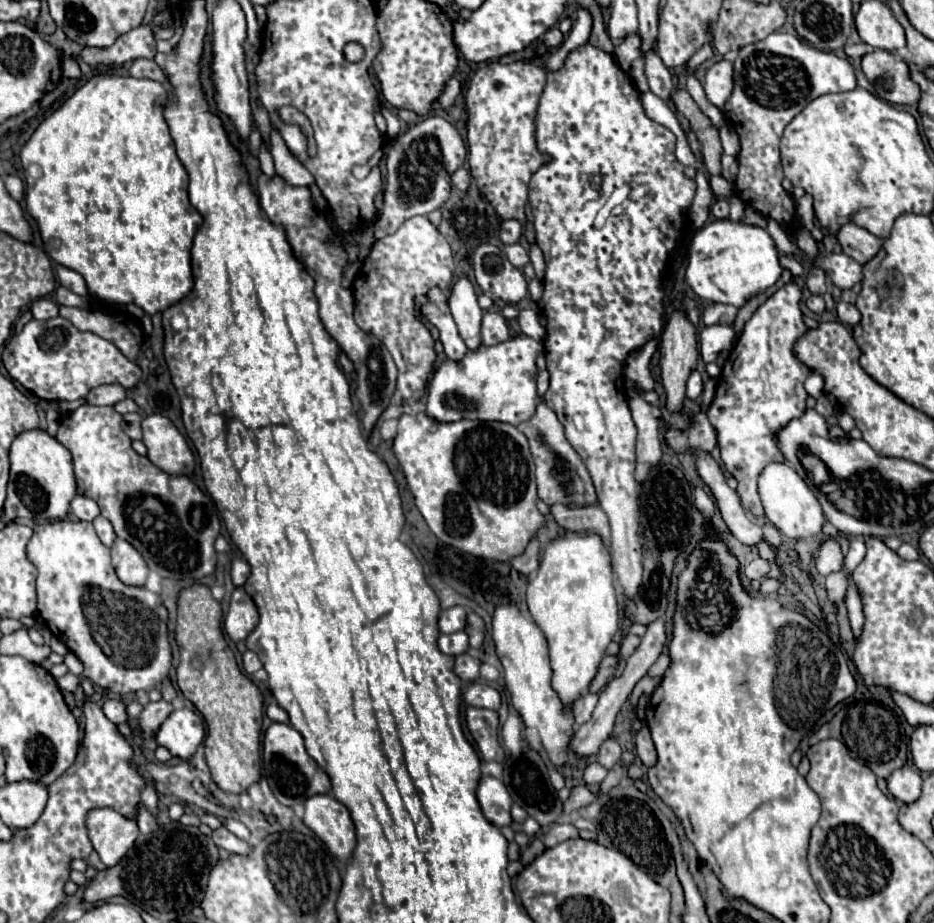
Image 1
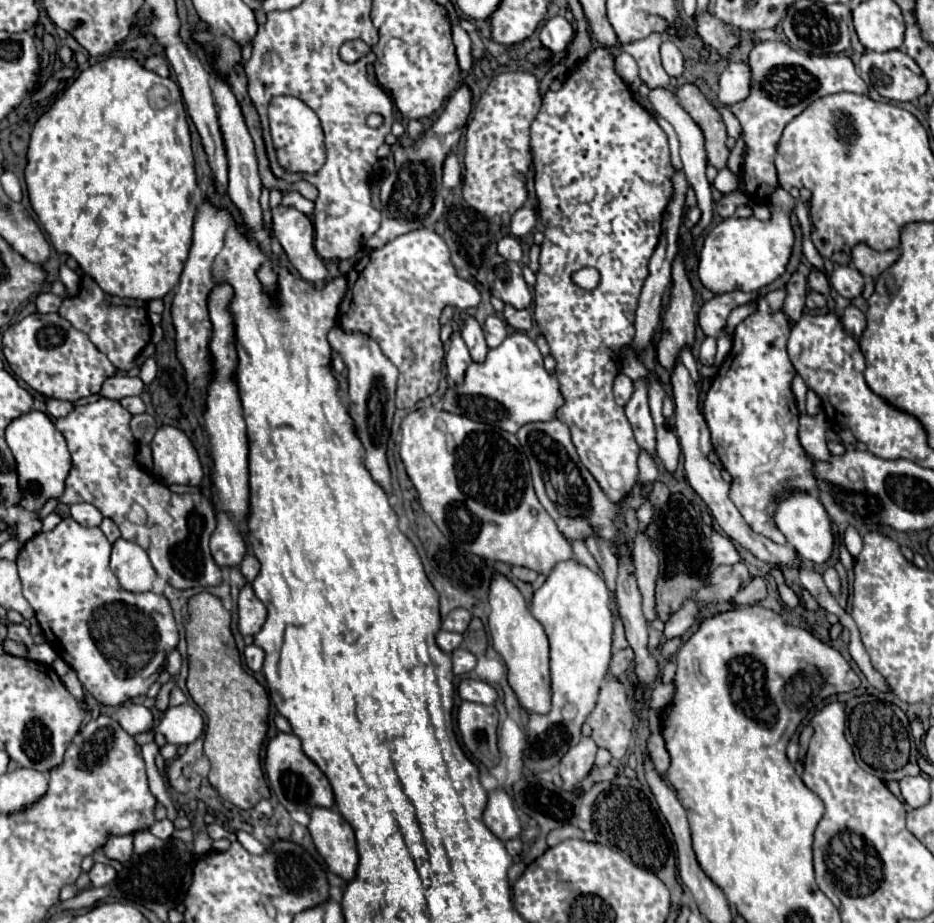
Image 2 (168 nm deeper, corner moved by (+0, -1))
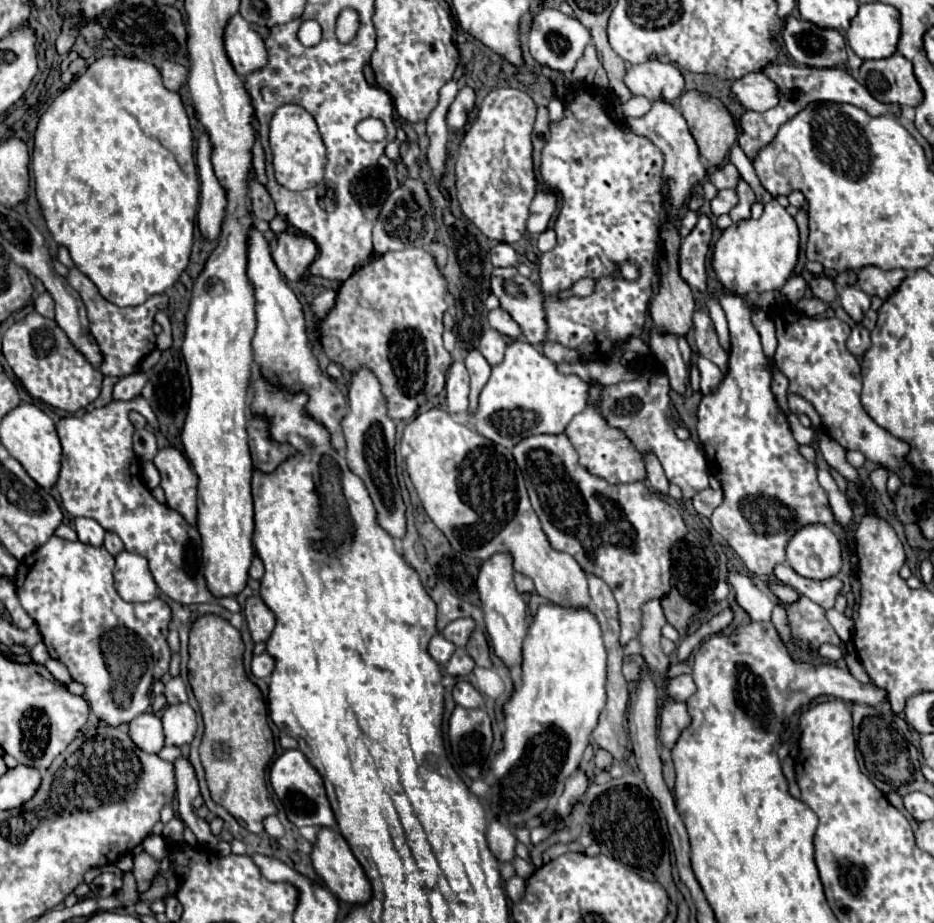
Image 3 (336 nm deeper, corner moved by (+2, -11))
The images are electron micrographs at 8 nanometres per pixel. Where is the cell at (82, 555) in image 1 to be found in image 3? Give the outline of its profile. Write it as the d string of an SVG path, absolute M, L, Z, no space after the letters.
M51 537L43 547L19 563L15 587L23 609L31 615L41 631L49 655L69 669L73 681L85 685L83 699L87 699L89 709L101 721L115 727L129 723L133 717L145 713L151 705L149 695L153 685L153 669L161 657L161 649L167 643L171 609L163 599L153 599L149 603L123 601L113 587L113 567L115 559L105 547Z

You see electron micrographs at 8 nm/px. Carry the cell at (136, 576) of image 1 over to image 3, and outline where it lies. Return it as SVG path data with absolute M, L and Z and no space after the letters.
M121 551L115 557L117 565L113 571L115 589L123 601L143 603L157 597L157 585L147 567L147 559L129 551Z

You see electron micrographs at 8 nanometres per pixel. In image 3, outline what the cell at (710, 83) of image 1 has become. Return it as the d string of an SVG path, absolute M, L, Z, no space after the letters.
M761 71L747 73L733 81L731 91L747 111L767 111L777 105L777 85L769 81Z

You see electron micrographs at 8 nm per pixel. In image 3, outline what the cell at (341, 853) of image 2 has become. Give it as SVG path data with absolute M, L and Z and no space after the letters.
M321 827L317 831L317 841L311 851L311 861L313 861L313 869L317 871L317 875L325 881L325 885L331 889L331 893L335 893L341 901L347 901L351 905L369 901L369 897L371 897L369 879L365 877L359 861L353 857L347 841L343 839L343 835L337 829Z

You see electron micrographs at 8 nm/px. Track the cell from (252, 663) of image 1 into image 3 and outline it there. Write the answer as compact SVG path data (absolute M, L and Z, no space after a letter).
M267 653L255 655L253 661L251 661L251 673L253 673L255 677L261 677L261 679L263 679L263 677L269 677L271 671L273 671L273 667L275 667L275 661L273 661L273 657L267 655Z

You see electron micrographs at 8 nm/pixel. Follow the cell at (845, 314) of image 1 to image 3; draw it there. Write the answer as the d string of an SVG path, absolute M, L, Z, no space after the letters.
M857 323L857 325L851 329L851 335L849 335L849 339L847 339L849 351L851 351L857 359L861 359L863 353L869 349L869 345L871 345L869 331L867 331L861 323Z

